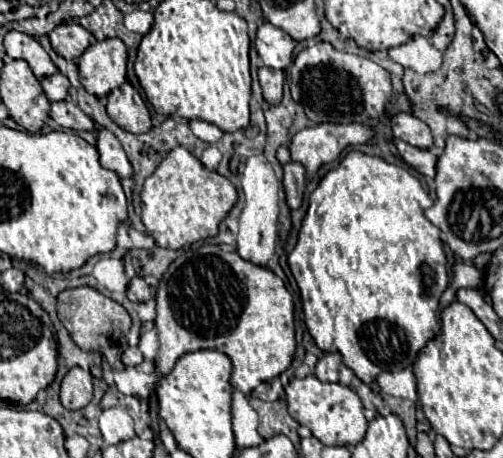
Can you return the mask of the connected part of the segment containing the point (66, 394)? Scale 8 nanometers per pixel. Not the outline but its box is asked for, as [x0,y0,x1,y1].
[61,367,93,409]

